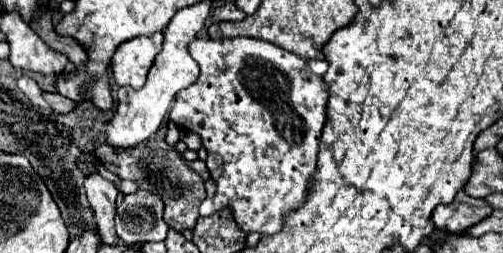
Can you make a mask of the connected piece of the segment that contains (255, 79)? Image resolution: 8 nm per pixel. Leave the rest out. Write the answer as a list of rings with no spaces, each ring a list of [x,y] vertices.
[[[195,37],[191,43],[189,43],[189,53],[191,57],[199,63],[201,67],[201,73],[199,73],[199,79],[187,87],[185,91],[179,91],[177,97],[175,97],[175,103],[169,111],[169,119],[181,127],[181,129],[187,129],[187,131],[195,131],[201,141],[203,141],[203,147],[207,149],[207,169],[211,173],[211,177],[215,179],[217,183],[217,193],[213,199],[205,199],[199,207],[199,213],[203,217],[209,217],[209,215],[215,215],[217,211],[223,211],[223,209],[231,209],[231,215],[237,223],[237,227],[245,233],[261,233],[261,235],[275,235],[277,231],[283,229],[283,217],[289,215],[291,211],[295,211],[297,207],[301,207],[307,199],[307,193],[309,193],[309,187],[311,187],[311,179],[315,175],[315,169],[317,169],[317,155],[319,155],[319,137],[321,137],[321,129],[325,125],[325,103],[327,103],[327,87],[323,83],[321,77],[313,75],[307,67],[307,61],[299,59],[297,55],[273,45],[273,43],[265,43],[263,39],[249,39],[249,37],[233,37],[233,39],[211,39],[211,37]]]

